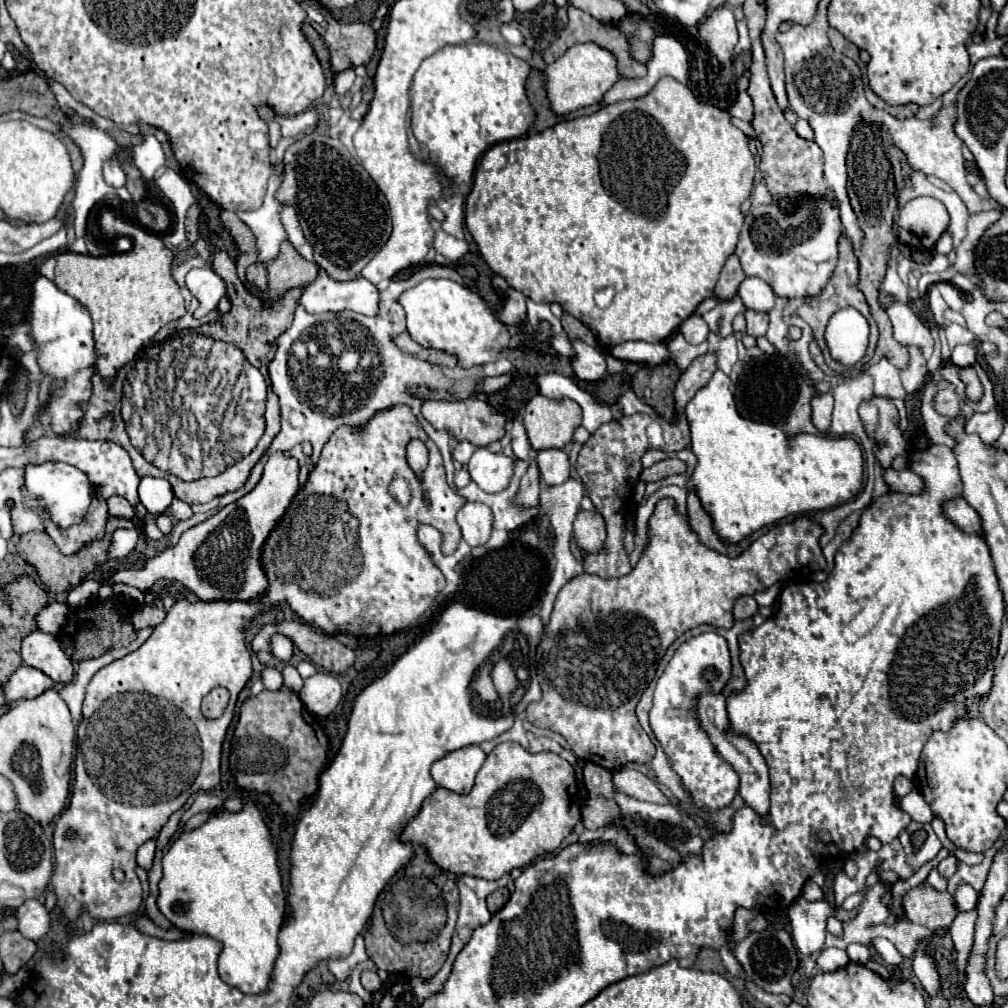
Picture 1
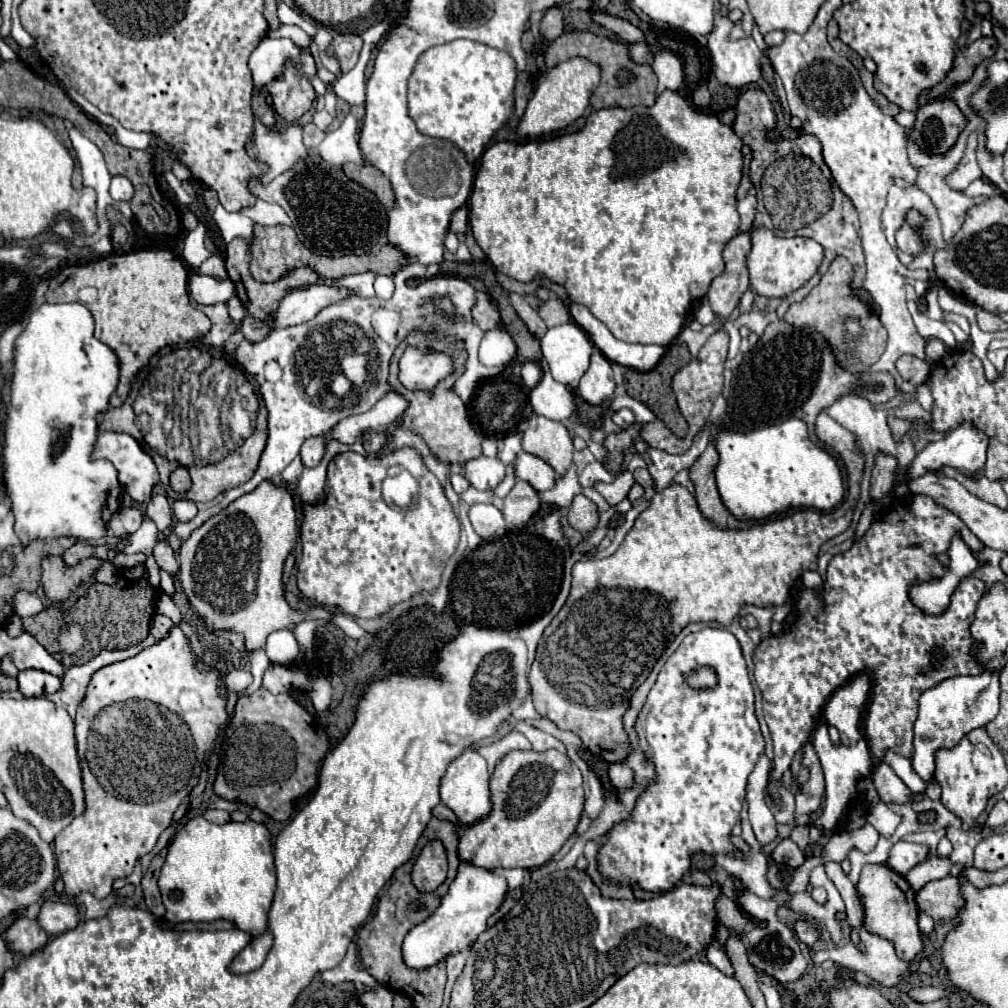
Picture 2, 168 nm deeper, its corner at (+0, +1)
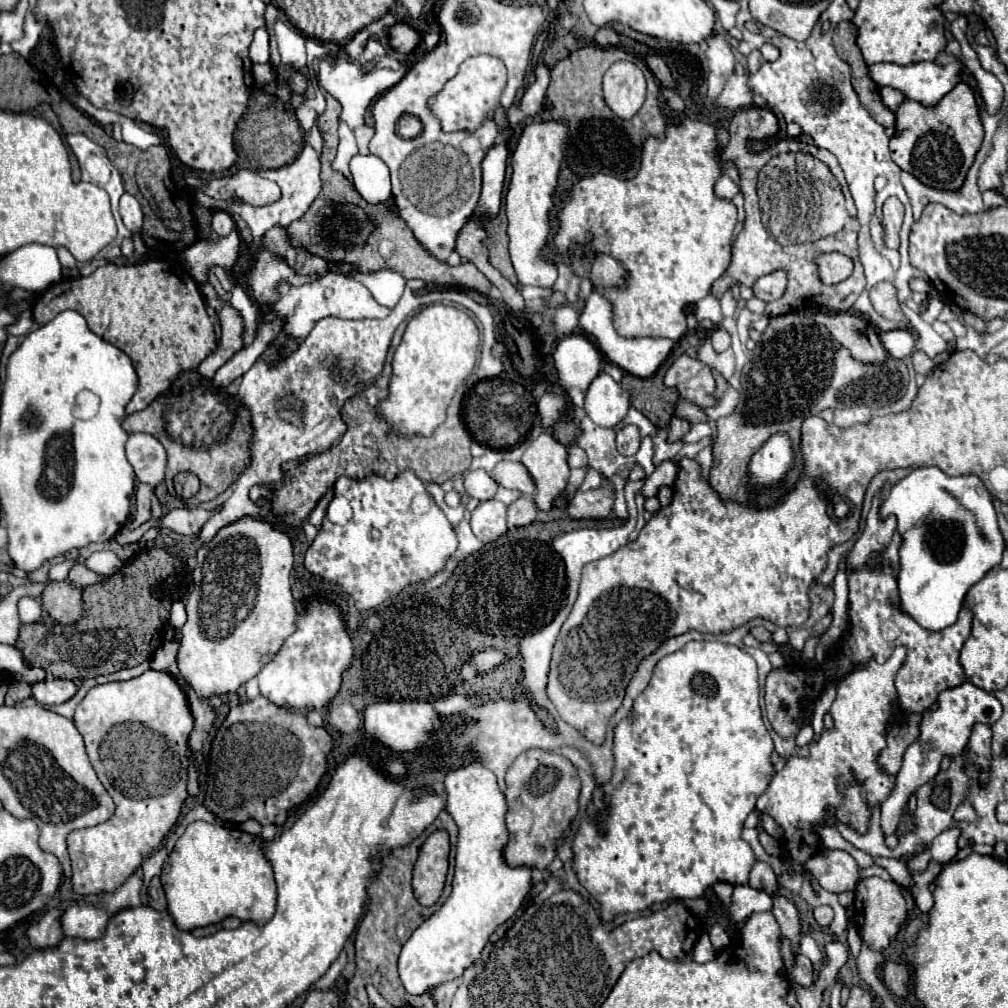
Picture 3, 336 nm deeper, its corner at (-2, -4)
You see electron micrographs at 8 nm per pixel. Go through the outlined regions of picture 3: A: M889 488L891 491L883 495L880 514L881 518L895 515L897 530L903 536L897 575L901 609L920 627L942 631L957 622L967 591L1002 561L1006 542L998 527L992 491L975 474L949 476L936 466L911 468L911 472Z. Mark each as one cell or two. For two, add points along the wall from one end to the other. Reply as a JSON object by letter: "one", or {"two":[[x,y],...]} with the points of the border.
{"A":"one"}

